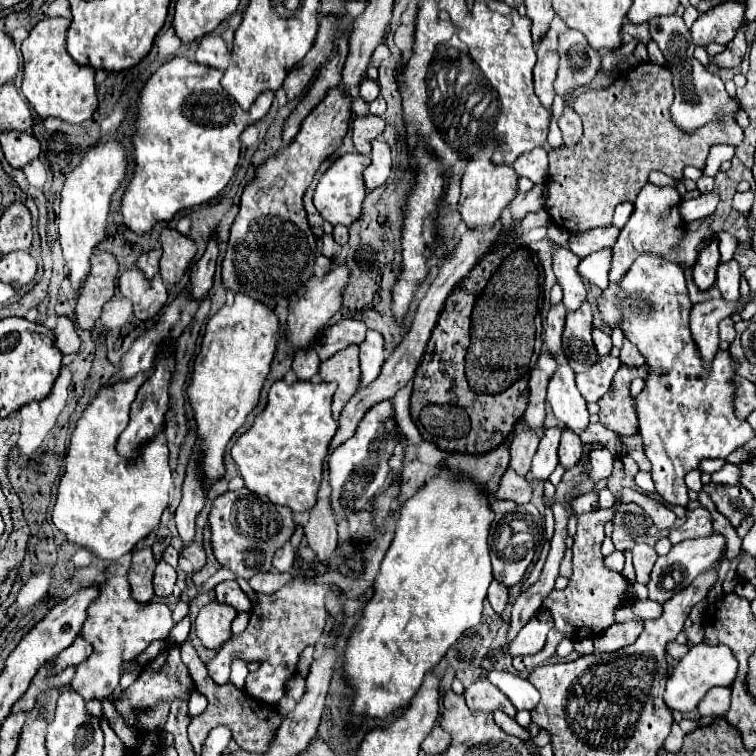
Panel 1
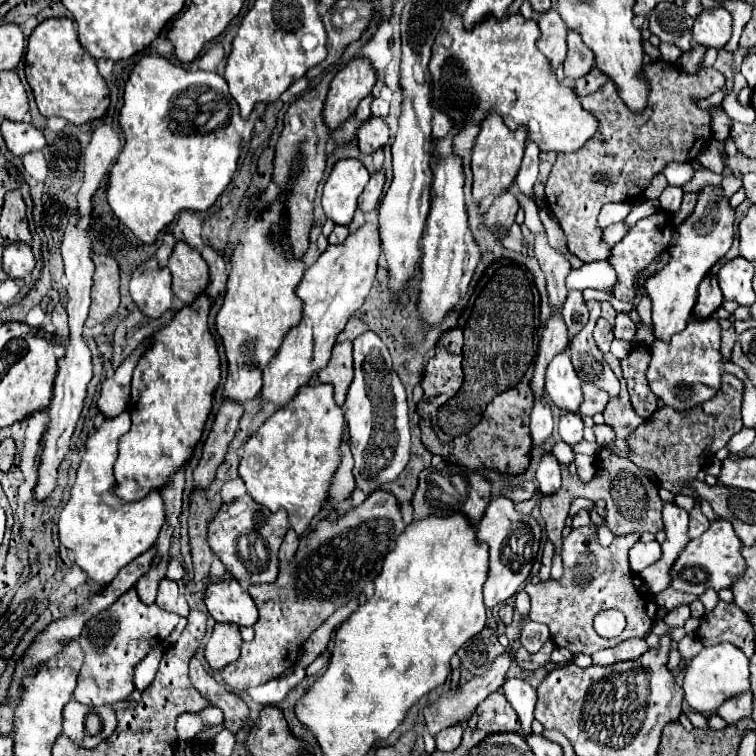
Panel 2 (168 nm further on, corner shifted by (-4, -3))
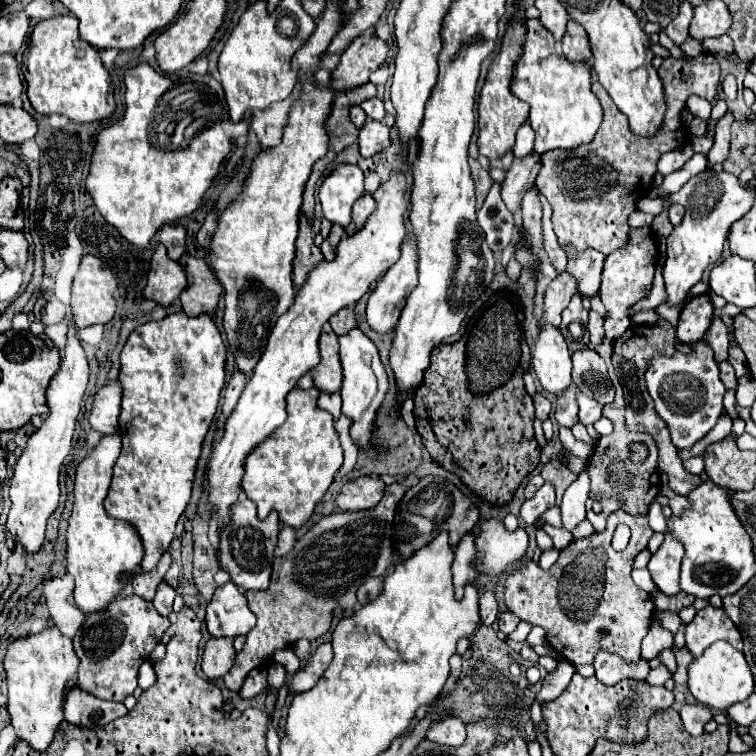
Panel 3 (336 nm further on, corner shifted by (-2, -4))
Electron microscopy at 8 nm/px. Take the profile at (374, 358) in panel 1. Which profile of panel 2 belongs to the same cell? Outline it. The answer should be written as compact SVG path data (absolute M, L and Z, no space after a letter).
M366 331L354 339L354 381L346 395L346 421L350 427L350 443L354 455L356 489L370 495L376 489L398 479L410 461L410 425L408 403L402 381L392 369L392 359L384 341Z

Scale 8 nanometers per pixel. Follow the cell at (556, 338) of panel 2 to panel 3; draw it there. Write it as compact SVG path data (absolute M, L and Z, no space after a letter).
M568 272L558 274L550 282L550 286L546 288L546 292L544 292L544 304L542 304L544 312L542 312L542 318L548 324L560 326L560 314L570 304L572 296L576 296L576 294L580 294L576 278L572 274L568 274Z

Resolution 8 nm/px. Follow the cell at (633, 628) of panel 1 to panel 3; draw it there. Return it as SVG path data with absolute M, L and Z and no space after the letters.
M600 652L596 656L594 668L596 668L596 678L606 686L614 686L624 678L642 682L650 672L646 660L640 660L638 664L626 664L620 656L610 656L610 652Z

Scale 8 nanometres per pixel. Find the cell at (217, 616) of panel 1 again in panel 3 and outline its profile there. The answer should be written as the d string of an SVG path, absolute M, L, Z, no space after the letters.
M208 640L204 654L202 654L202 672L208 680L222 678L234 664L236 650L232 646L232 640Z

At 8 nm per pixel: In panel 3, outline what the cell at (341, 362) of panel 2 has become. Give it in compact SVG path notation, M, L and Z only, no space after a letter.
M326 322L320 336L320 364L312 370L314 386L322 392L338 392L342 386L342 366L338 360L338 336Z

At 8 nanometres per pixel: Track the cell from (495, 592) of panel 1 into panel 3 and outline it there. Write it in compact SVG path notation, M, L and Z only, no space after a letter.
M502 612L502 614L498 616L498 628L500 628L504 634L512 634L512 632L516 630L518 622L520 622L520 618L514 616L512 612Z

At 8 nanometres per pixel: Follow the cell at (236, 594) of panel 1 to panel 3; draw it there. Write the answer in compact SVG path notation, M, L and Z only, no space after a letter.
M226 582L220 586L206 608L206 628L212 638L236 638L248 634L256 626L242 590Z

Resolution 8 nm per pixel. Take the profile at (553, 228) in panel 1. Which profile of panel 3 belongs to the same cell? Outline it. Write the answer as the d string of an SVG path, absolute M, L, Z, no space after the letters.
M534 186L522 198L522 218L524 218L524 226L528 228L528 232L532 236L532 248L534 250L542 248L542 228L540 228L542 204L540 204L540 198L538 198L538 192Z

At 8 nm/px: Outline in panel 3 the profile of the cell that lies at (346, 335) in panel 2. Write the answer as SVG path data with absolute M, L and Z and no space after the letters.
M342 308L340 312L336 312L336 314L330 318L330 324L332 324L334 332L340 336L342 332L348 332L350 328L356 328L354 312L352 312L350 308Z

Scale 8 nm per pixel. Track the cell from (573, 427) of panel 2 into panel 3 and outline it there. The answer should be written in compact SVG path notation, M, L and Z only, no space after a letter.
M574 386L560 392L554 416L558 420L558 426L572 428L578 422L578 404L576 404L576 388Z

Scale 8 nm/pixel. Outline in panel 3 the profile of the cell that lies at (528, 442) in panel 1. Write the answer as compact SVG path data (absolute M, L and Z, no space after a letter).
M536 394L534 396L534 406L536 406L536 418L546 420L550 416L550 400L544 394Z

